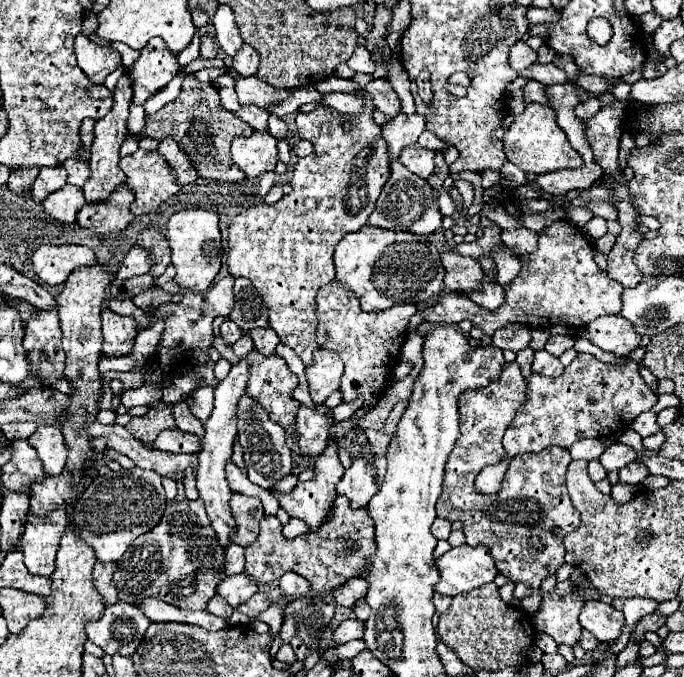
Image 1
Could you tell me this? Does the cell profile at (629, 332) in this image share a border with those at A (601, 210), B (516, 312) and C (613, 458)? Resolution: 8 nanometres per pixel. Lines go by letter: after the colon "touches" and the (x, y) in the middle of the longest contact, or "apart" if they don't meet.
A: apart
B: touches (596, 318)
C: apart

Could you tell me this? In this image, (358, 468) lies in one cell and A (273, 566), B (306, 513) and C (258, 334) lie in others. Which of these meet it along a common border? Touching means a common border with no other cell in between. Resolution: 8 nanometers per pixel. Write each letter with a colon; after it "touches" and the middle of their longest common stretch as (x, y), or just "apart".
A: touches (350, 502)
B: touches (338, 481)
C: apart

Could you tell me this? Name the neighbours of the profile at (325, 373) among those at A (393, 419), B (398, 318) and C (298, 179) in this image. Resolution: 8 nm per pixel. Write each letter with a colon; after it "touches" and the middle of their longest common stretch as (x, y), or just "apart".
A: apart
B: touches (340, 359)
C: touches (312, 358)

